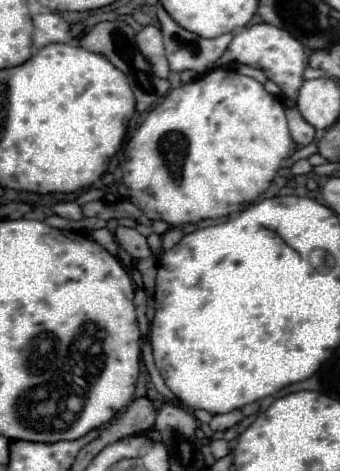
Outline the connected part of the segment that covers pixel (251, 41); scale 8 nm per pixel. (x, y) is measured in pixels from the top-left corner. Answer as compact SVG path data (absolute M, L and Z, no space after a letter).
M255 24L255 26L247 26L243 30L239 30L233 36L233 42L229 44L227 52L217 60L217 68L229 66L233 62L263 70L265 76L281 88L285 98L293 100L293 98L297 98L297 92L303 84L303 70L307 66L307 56L305 56L303 44L295 42L295 38L291 38L291 34L287 34L287 30L279 30L277 26L271 26L271 24Z

